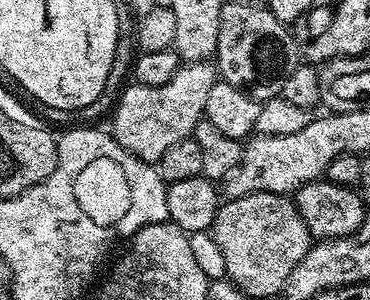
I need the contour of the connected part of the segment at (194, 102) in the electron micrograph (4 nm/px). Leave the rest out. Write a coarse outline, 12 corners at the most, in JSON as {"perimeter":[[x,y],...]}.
{"perimeter":[[216,65],[180,67],[165,86],[128,83],[110,131],[158,162],[204,119]]}

